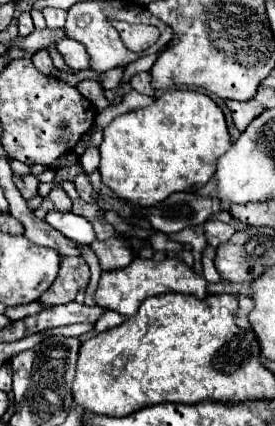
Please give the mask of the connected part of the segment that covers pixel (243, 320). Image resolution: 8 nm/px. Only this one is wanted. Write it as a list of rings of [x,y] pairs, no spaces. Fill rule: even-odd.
[[[235,295],[238,299],[239,309],[236,316],[236,323],[239,327],[245,330],[251,330],[250,323],[247,319],[249,313],[253,310],[254,301],[252,298],[243,296],[243,295]]]

